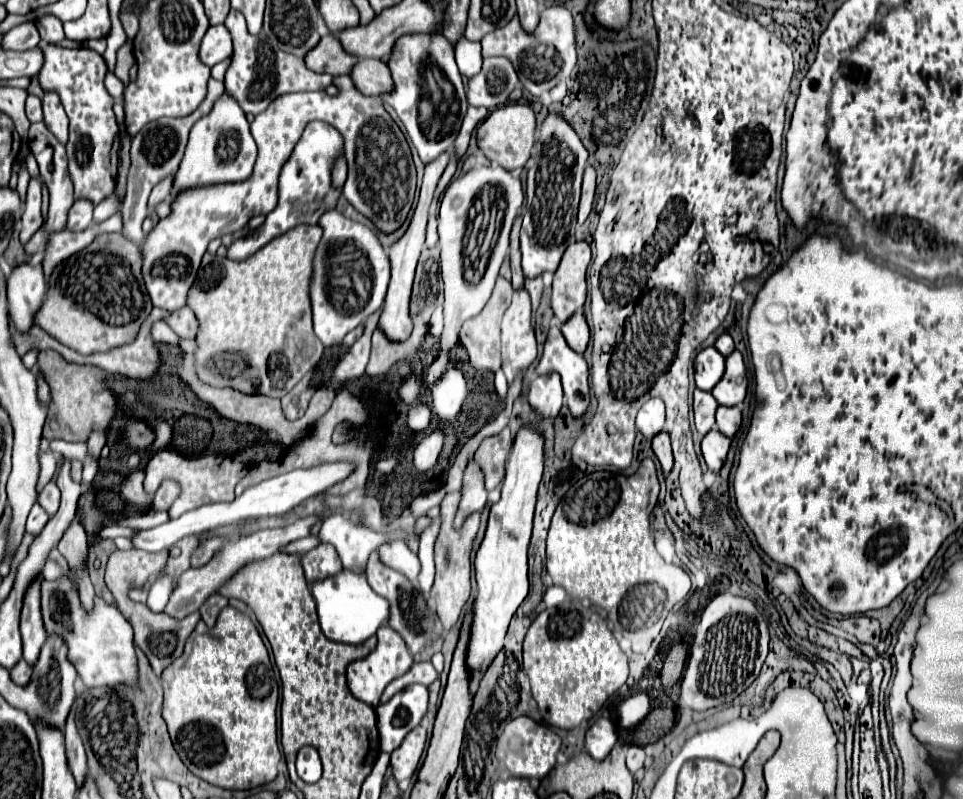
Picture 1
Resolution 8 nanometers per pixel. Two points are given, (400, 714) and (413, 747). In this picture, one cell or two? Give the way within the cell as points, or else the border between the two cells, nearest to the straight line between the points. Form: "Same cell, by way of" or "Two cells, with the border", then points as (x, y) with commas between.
Two cells, with the border (389, 755), (395, 749), (399, 748), (399, 745), (401, 745), (403, 739), (413, 729), (415, 729), (415, 727), (418, 727), (422, 724)

